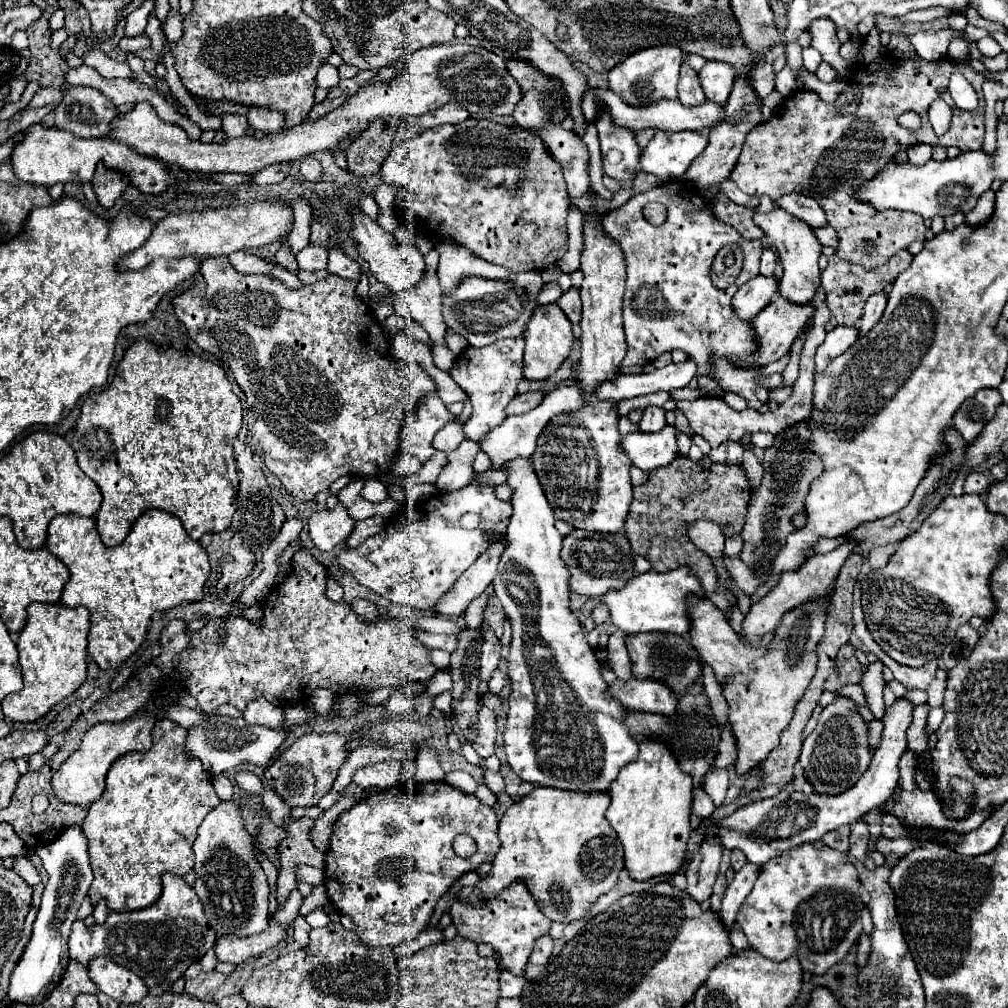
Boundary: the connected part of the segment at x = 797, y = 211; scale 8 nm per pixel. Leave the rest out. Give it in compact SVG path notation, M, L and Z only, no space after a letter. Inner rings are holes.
M801 194L781 196L781 200L775 200L775 206L777 208L783 208L785 212L793 214L799 220L805 220L809 226L825 226L827 224L825 212L809 196L801 196Z

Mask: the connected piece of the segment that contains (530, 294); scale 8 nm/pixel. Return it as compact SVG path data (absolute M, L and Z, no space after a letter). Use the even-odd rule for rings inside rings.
M521 272L515 274L513 280L487 280L479 276L469 276L469 280L463 280L457 286L457 292L449 292L449 296L443 294L443 320L447 324L447 330L457 332L459 336L465 336L469 346L487 346L495 340L501 338L511 338L511 336L521 336L533 310L537 308L537 294L543 288L543 280L539 272Z

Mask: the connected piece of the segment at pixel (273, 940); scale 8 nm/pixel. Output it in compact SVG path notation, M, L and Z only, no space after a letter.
M271 918L269 920L269 930L249 936L249 938L237 938L237 936L223 936L215 944L215 956L219 962L231 962L231 964L241 964L247 962L249 958L259 956L267 948L273 948L281 940L285 940L287 930L279 928L277 922Z

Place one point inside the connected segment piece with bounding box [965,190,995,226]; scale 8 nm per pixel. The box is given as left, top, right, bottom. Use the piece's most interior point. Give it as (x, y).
(982, 212)

